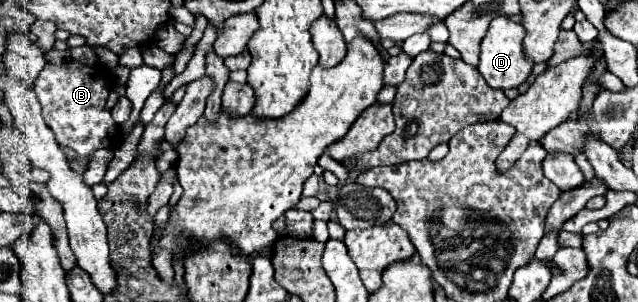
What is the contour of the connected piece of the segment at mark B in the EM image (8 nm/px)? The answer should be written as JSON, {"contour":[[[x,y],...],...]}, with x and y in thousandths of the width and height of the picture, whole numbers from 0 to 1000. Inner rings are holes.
{"contour":[[[119,199],[100,212],[72,205],[53,272],[53,305],[66,344],[66,384],[85,430],[91,477],[119,503],[119,523],[107,530],[107,550],[113,570],[122,570],[122,583],[138,563],[144,503],[163,483],[179,483],[182,457],[191,457],[188,417],[176,397],[176,377],[166,358],[172,285],[169,265],[157,245],[157,225],[135,219]]]}

